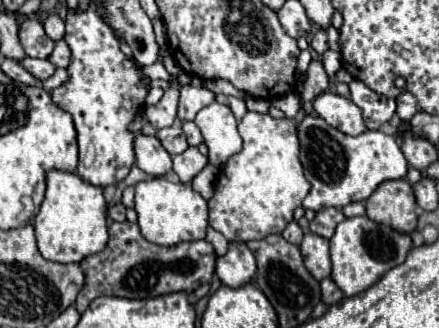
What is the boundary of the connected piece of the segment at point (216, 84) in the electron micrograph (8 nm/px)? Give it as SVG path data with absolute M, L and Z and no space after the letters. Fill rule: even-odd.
M211 79L211 81L207 81L207 83L205 83L205 87L207 87L207 89L211 89L213 93L235 95L235 97L239 97L239 99L243 99L243 97L245 97L245 93L243 93L243 91L235 89L235 87L233 87L229 81L225 81L225 79Z

